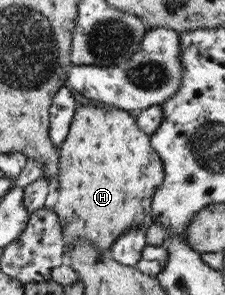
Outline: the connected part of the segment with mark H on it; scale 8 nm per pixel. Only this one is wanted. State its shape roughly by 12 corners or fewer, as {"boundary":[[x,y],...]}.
{"boundary":[[78,106],[58,152],[65,249],[150,222],[164,165],[134,113]]}

